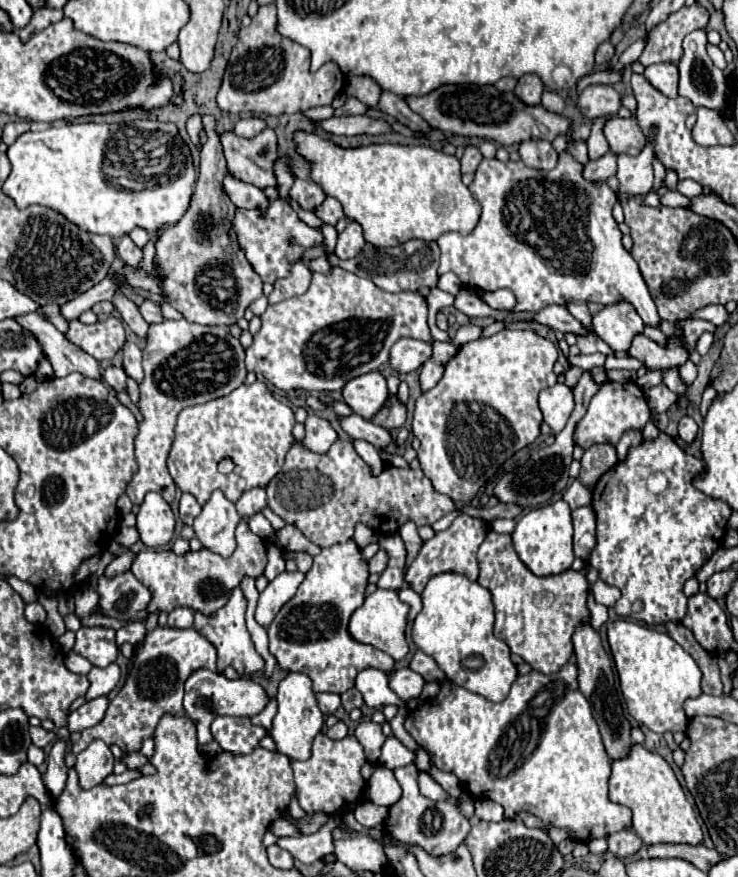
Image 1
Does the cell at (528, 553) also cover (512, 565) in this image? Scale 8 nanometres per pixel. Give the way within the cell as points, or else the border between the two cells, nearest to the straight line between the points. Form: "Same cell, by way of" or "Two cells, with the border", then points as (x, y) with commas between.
Two cells, with the border (512, 534), (513, 545), (519, 559), (535, 575), (558, 575), (563, 573), (563, 571), (571, 569)

